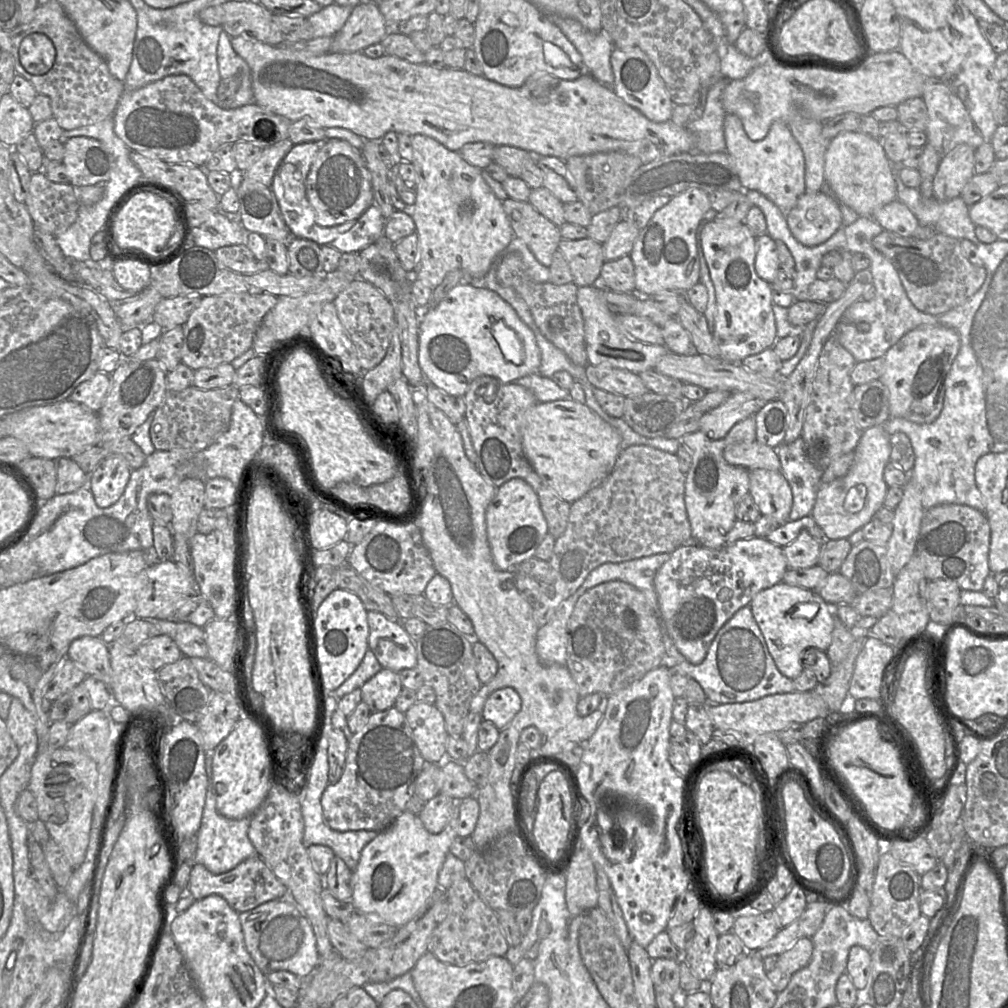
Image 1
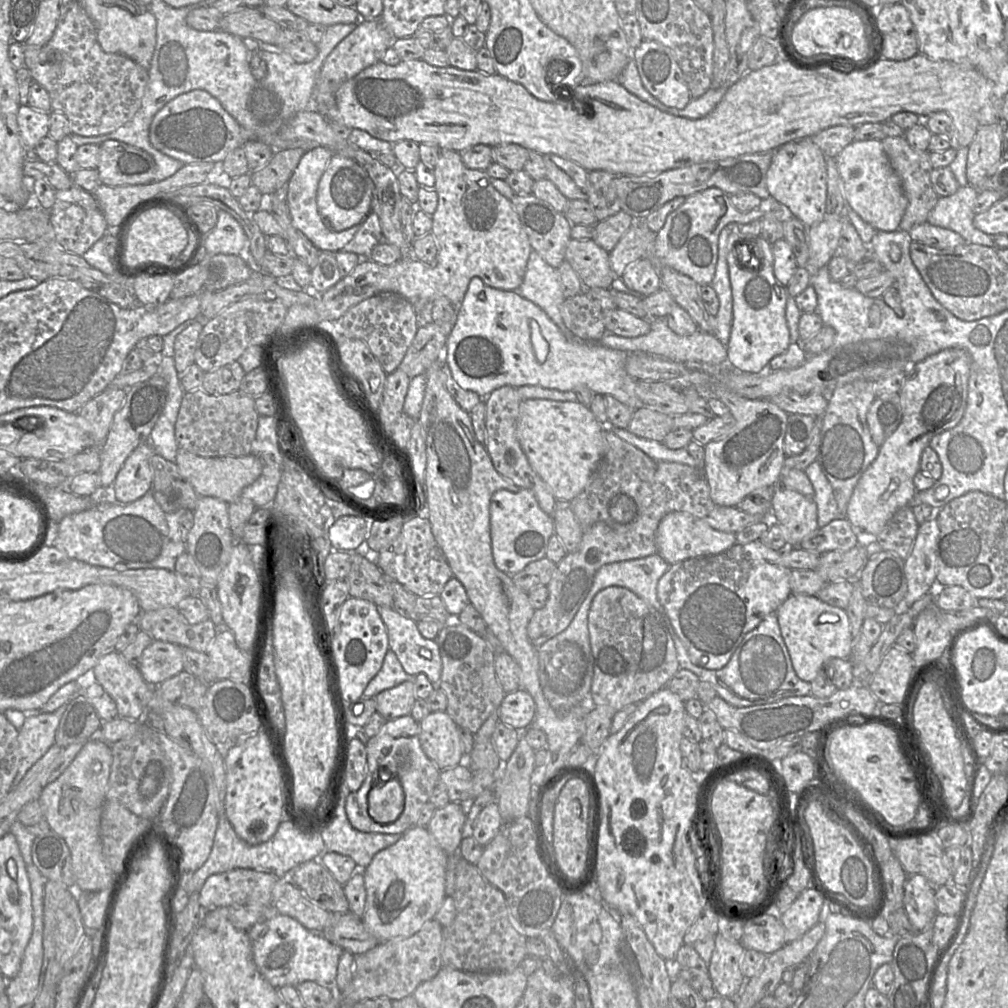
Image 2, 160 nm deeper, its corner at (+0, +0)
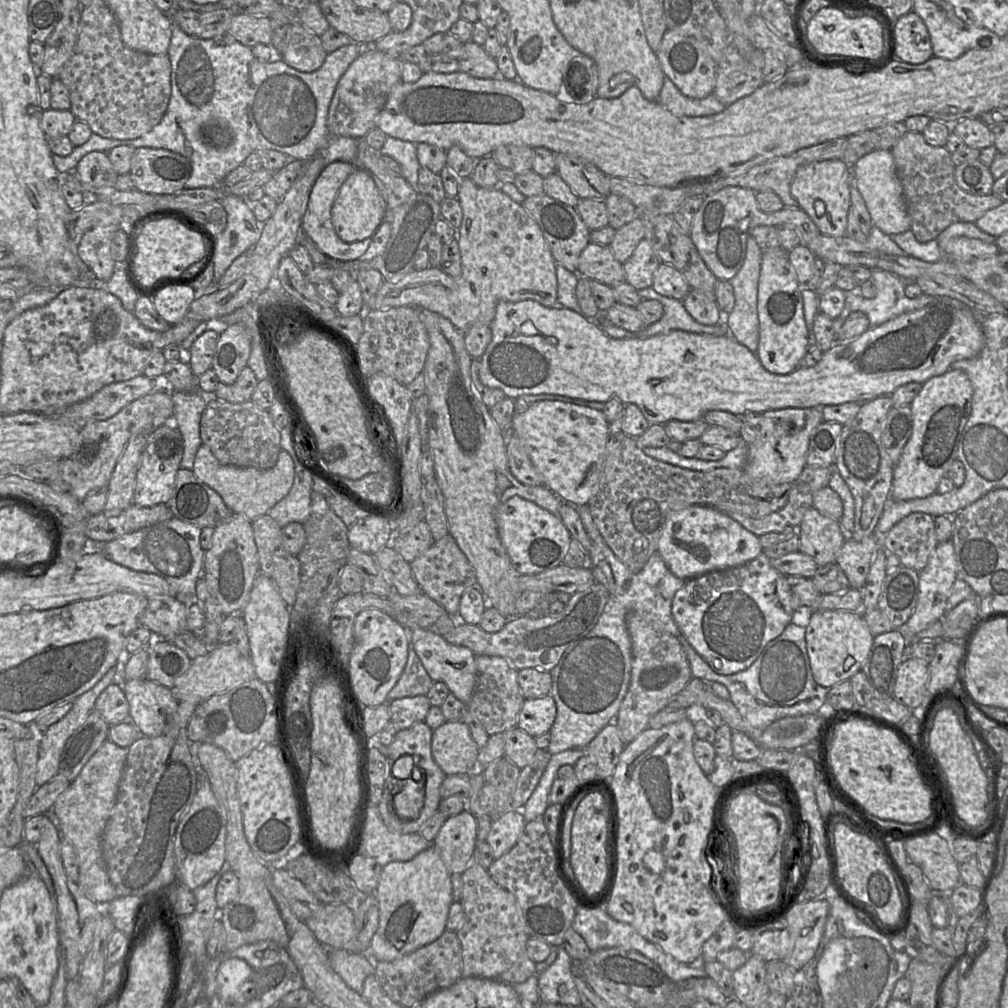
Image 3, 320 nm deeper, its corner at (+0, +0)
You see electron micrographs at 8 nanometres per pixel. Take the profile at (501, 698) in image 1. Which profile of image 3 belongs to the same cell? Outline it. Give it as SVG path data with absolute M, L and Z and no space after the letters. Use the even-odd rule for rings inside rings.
M550 695L525 699L518 716L517 727L533 737L538 737L550 731L556 713L556 703Z

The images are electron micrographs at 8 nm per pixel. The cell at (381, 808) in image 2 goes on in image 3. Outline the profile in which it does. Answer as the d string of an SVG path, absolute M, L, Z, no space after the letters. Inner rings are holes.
M423 774L420 781L411 778L403 780L401 790L393 798L393 808L398 818L403 821L416 819L424 804Z

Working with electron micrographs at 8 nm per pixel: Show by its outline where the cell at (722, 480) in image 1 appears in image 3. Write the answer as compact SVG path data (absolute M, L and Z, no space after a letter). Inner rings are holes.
M785 408L759 414L758 437L748 449L748 461L743 469L753 479L792 483L807 466L806 455L812 432L824 421L821 408Z

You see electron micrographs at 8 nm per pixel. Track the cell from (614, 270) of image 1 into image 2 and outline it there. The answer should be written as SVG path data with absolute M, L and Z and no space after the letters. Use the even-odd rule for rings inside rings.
M646 258L628 264L619 279L629 288L650 295L662 288L658 269Z

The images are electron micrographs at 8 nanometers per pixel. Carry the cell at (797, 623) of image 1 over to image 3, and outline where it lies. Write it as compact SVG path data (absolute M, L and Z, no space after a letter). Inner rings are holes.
M842 610L812 611L805 626L805 642L815 682L826 689L849 680L857 673L873 644L874 635L861 612Z

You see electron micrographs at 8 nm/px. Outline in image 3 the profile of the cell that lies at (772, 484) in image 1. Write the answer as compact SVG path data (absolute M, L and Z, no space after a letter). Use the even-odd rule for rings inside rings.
M811 507L797 527L799 551L812 557L818 566L835 563L846 540L839 522Z

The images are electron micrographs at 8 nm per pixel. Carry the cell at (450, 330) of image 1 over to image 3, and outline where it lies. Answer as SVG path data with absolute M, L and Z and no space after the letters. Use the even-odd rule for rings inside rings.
M935 296L936 299L929 305L897 316L884 324L871 327L855 339L833 346L823 352L821 360L814 366L808 368L798 367L789 374L774 374L766 370L756 354L746 346L740 344L732 335L713 336L708 334L696 334L681 330L671 330L659 335L645 338L612 338L604 333L601 323L584 316L580 311L566 308L546 307L534 300L523 300L519 302L500 302L496 307L493 321L489 325L492 338L484 354L479 360L478 376L485 387L501 389L507 398L517 399L522 395L554 394L567 396L591 402L605 403L611 399L617 399L623 404L634 404L643 413L645 419L651 424L664 425L671 420L696 421L712 410L729 412L735 416L742 416L748 413L762 414L771 410L785 408L821 408L826 405L838 405L855 402L863 404L877 397L890 396L897 388L910 382L919 384L946 373L953 363L976 357L984 346L984 334L981 325L974 317L973 311L962 302L948 296Z

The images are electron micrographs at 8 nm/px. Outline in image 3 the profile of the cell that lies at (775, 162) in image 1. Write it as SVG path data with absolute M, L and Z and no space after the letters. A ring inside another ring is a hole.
M825 160L801 166L793 178L790 188L792 196L823 235L845 237L851 207L851 176L851 168L843 160Z

